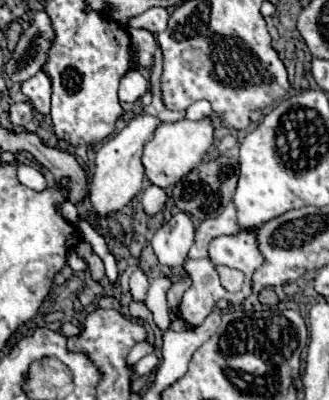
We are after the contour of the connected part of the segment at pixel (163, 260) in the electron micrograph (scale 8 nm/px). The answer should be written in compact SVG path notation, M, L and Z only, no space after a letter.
M177 213L169 221L165 221L153 237L153 251L159 263L171 269L183 267L193 245L193 235L195 227L185 213Z

